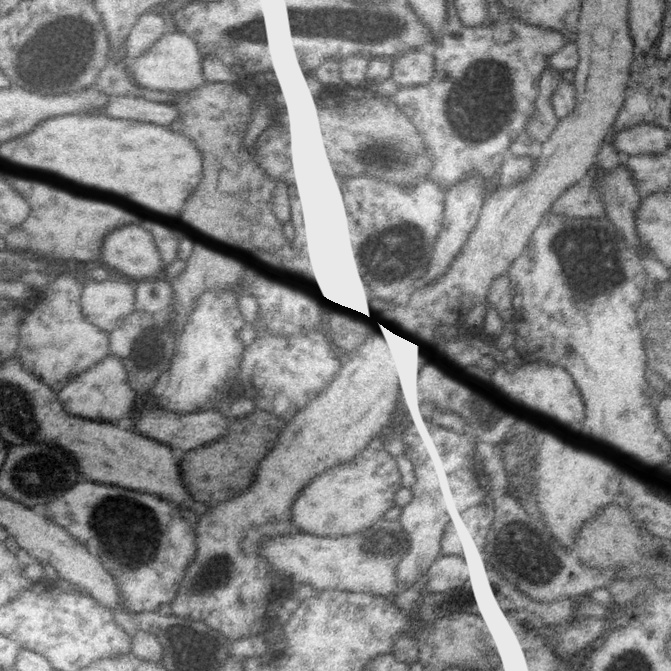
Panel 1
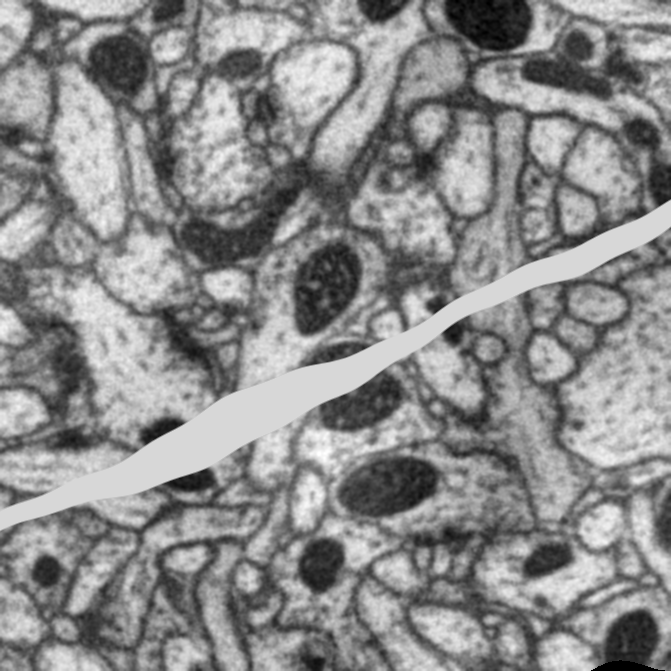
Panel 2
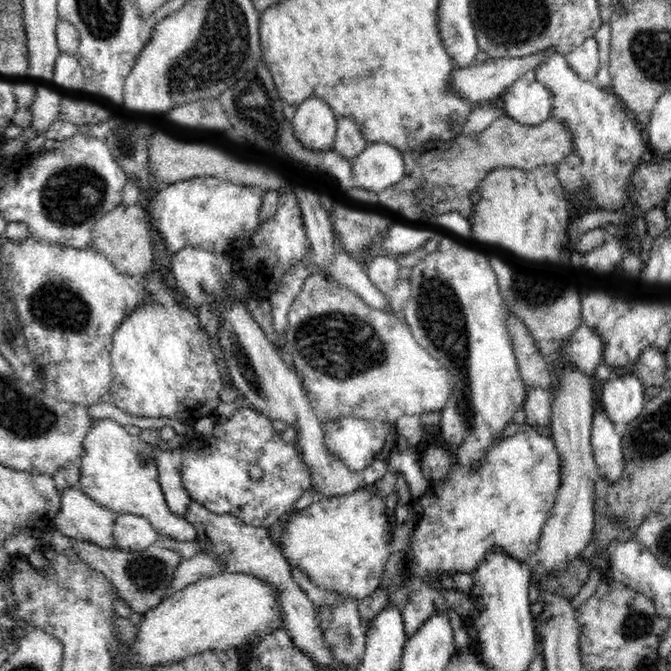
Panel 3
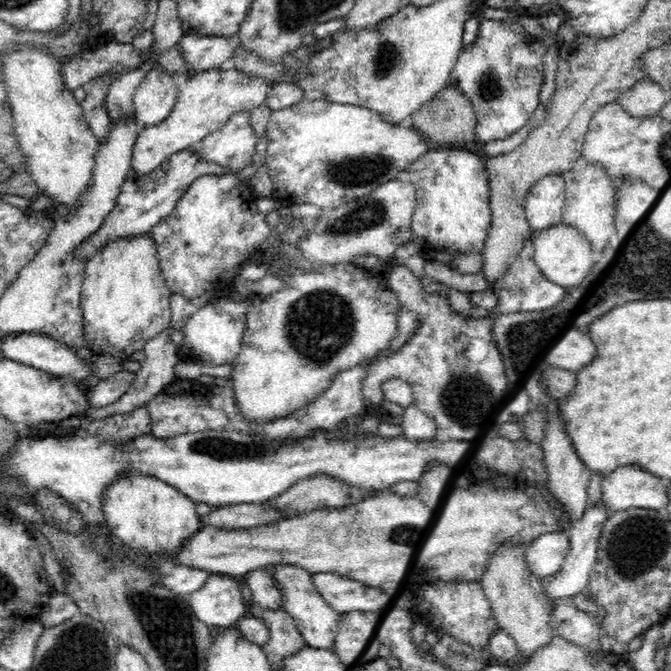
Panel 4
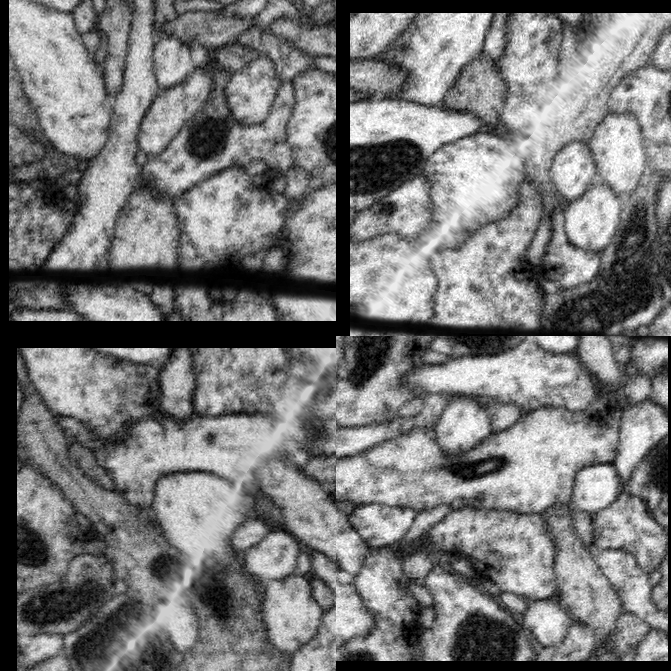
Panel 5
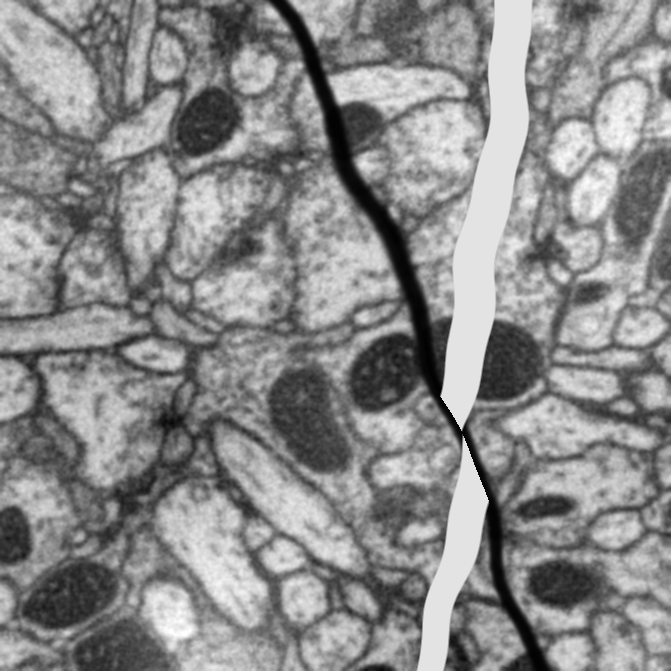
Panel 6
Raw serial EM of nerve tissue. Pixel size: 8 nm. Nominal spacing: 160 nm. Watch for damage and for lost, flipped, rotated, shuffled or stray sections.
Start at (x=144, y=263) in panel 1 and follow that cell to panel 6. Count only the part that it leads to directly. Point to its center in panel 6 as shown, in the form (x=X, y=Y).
(x=639, y=328)

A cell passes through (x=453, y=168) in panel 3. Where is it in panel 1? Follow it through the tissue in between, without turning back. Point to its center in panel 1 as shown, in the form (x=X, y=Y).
(x=231, y=210)

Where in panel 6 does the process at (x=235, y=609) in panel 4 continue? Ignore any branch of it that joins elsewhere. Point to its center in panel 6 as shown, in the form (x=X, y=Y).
(x=283, y=556)

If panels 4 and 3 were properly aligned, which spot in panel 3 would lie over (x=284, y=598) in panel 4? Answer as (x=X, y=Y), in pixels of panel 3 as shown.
(x=607, y=315)

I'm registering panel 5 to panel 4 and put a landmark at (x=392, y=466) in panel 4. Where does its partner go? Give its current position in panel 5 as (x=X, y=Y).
(x=407, y=391)

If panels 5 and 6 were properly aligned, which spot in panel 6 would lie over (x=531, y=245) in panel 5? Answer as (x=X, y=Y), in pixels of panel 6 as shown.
(x=521, y=237)

